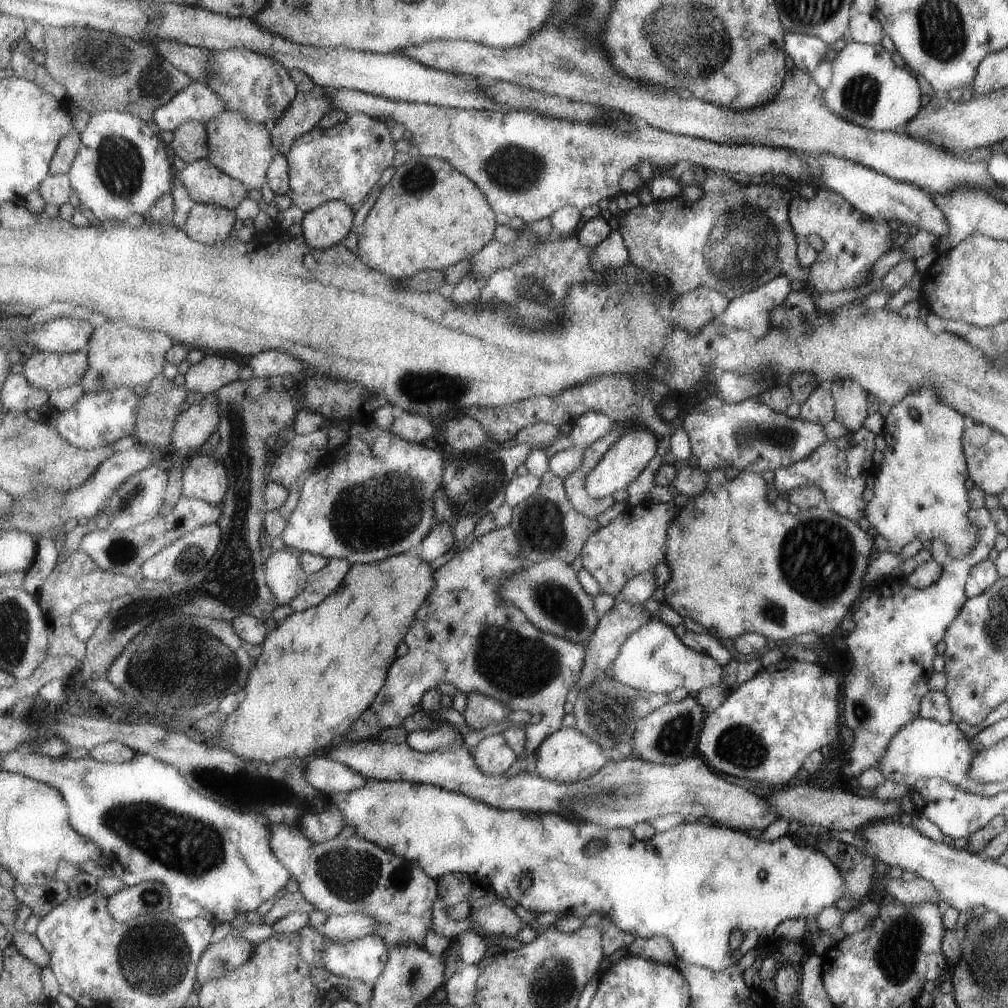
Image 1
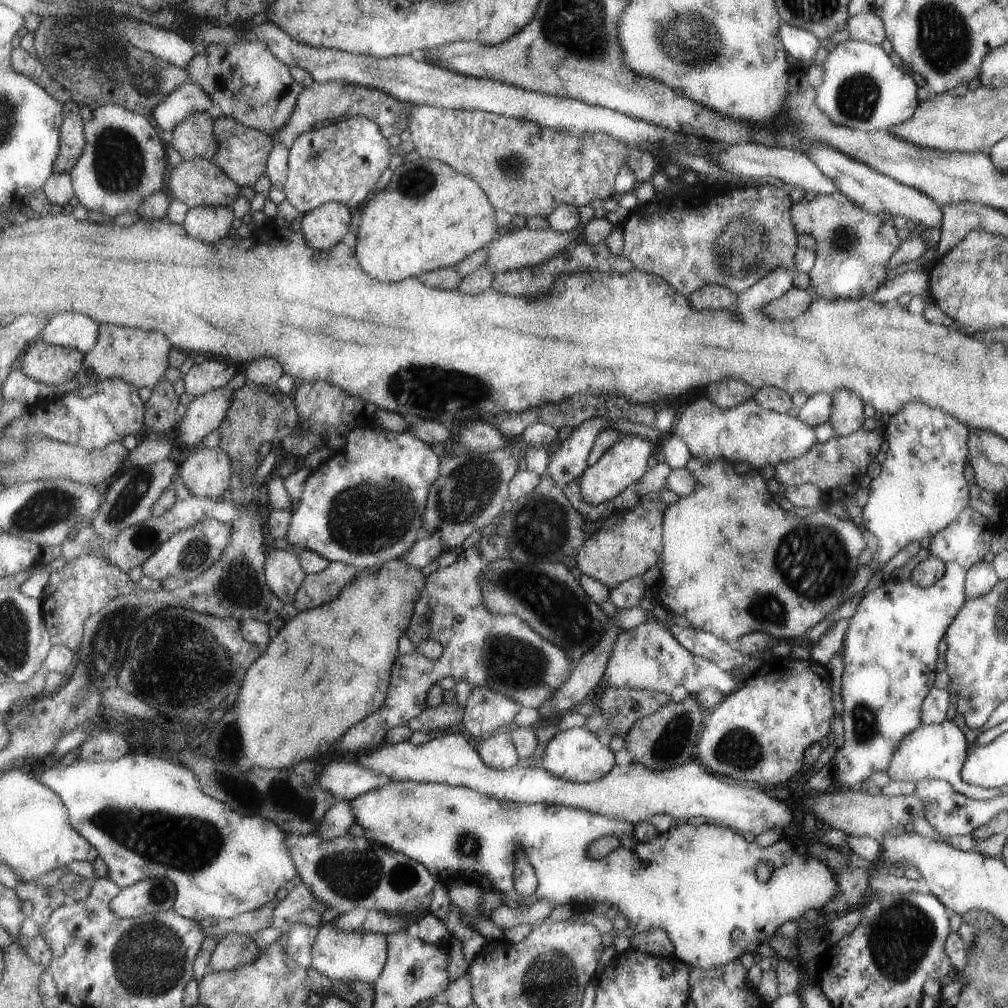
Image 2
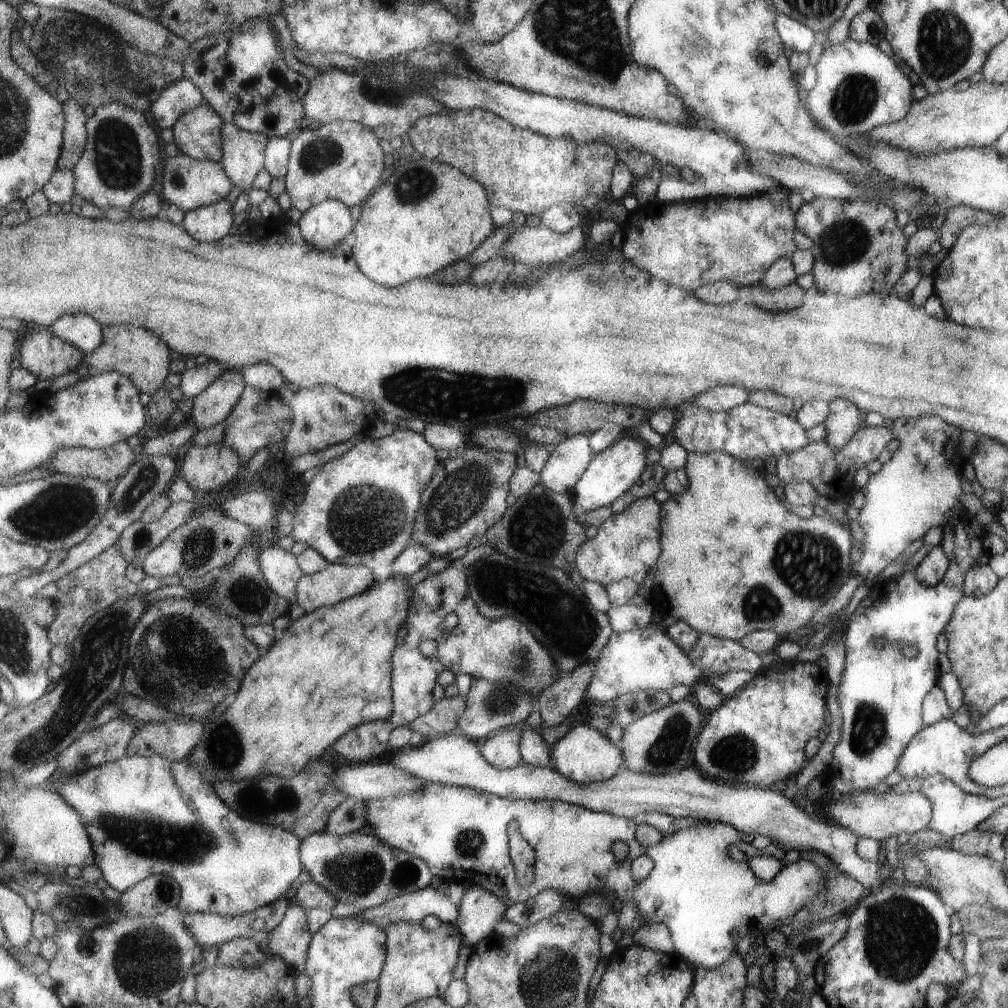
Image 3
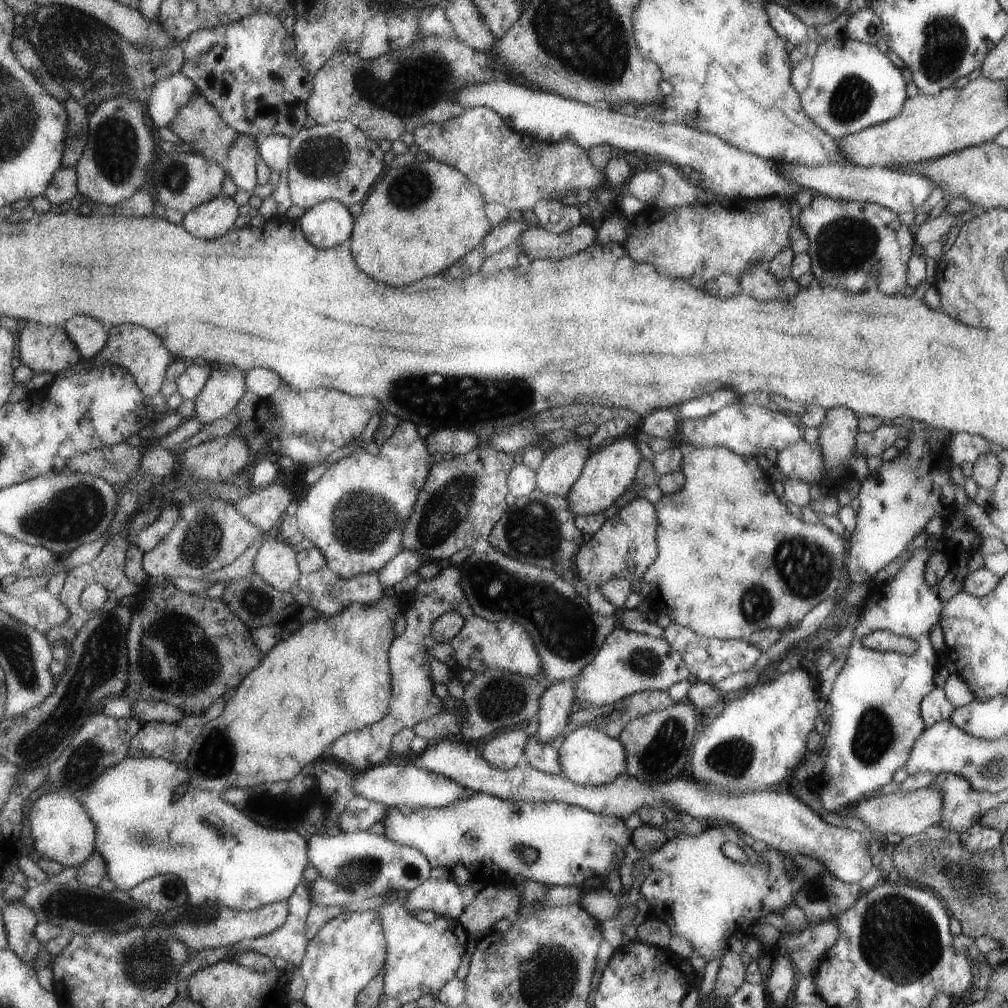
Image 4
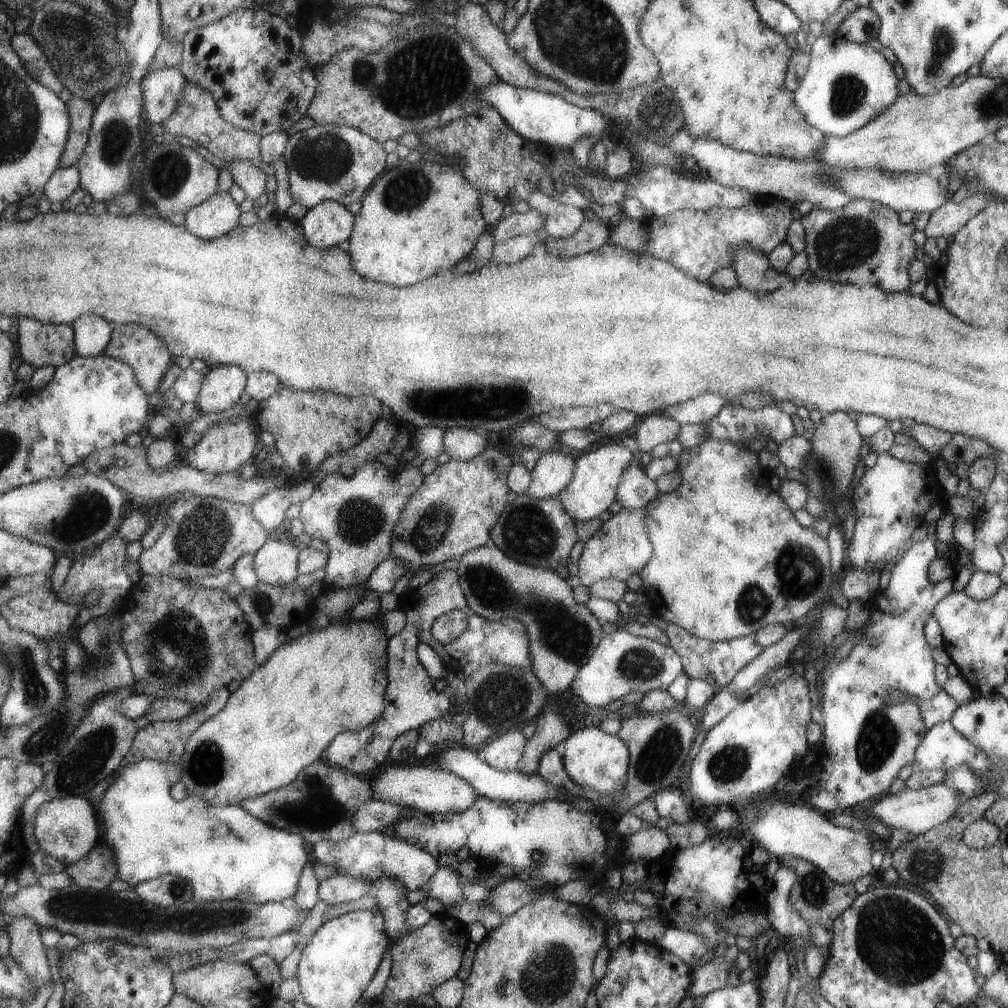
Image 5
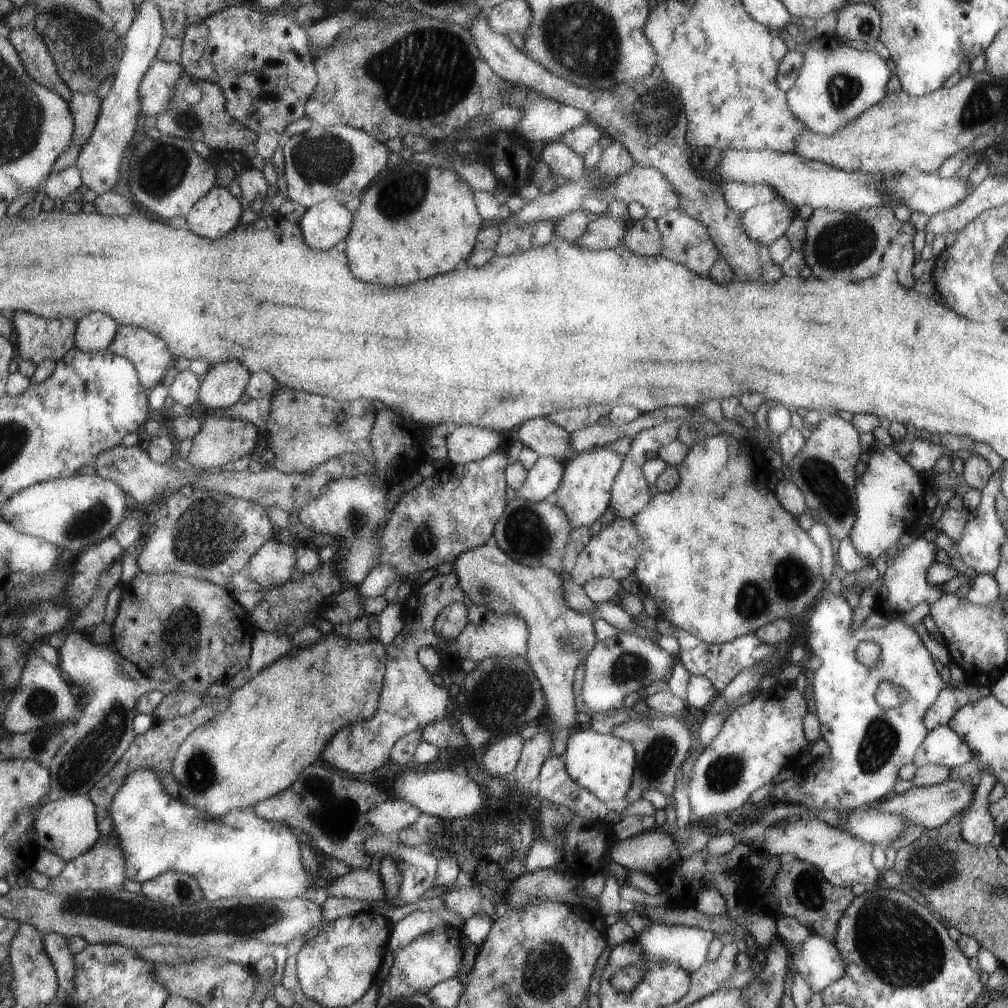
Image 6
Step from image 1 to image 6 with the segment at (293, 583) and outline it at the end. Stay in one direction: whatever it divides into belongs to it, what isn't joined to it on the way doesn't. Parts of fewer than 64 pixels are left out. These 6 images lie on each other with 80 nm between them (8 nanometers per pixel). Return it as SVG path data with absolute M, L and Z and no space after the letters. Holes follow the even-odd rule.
M271 539L252 556L246 568L253 581L268 588L284 585L291 580L298 559L298 548Z

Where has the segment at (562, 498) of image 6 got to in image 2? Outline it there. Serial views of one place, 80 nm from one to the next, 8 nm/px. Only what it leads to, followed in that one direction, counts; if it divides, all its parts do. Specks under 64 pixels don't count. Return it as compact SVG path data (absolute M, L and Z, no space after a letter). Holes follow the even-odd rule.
M623 435L605 454L580 476L584 499L598 505L621 494L627 486L636 484L649 468L648 462L656 450L656 445L641 435Z

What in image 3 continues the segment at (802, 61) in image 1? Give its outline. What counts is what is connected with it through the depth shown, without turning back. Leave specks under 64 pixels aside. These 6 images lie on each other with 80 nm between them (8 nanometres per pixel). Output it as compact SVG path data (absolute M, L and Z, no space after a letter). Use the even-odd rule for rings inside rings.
M777 13L775 27L783 46L795 52L807 53L814 41L819 38L810 28L781 13Z

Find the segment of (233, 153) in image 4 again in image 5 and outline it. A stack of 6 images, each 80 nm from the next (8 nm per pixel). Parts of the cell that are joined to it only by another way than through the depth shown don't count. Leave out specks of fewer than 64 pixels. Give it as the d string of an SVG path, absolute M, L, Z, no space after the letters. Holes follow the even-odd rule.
M235 159L229 164L234 181L245 192L246 197L255 201L263 192L267 184L267 175L256 167L250 160Z

